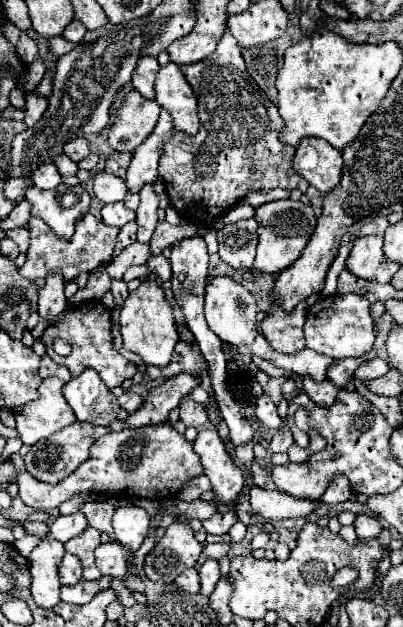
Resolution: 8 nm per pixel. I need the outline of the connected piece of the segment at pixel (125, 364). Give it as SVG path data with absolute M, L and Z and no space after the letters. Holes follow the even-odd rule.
M85 301L85 303L79 303L75 305L67 315L65 319L59 323L59 325L51 325L43 331L41 335L41 341L45 343L47 347L47 355L57 361L59 365L65 365L73 377L77 377L79 373L83 373L85 369L95 369L99 373L99 377L103 379L103 383L113 389L113 387L119 387L125 379L131 379L135 375L135 365L129 363L125 357L121 357L113 347L111 347L111 311L101 303L101 301ZM61 337L65 339L69 345L71 345L71 355L67 357L59 357L55 351L53 351L53 341Z

